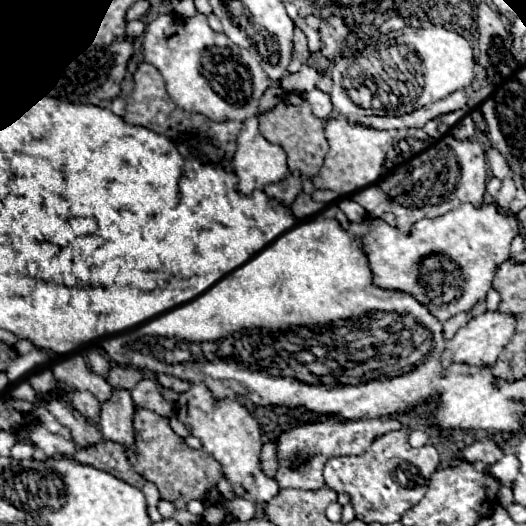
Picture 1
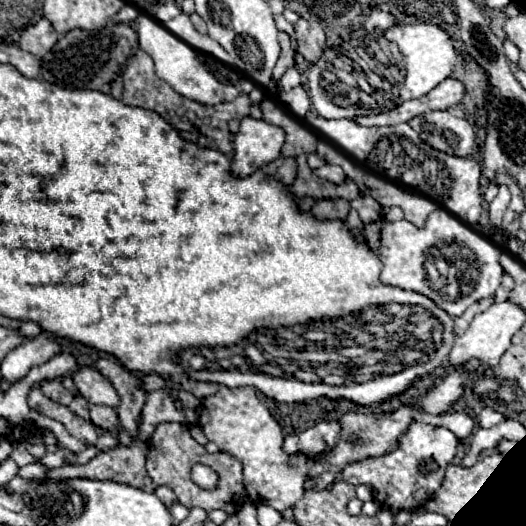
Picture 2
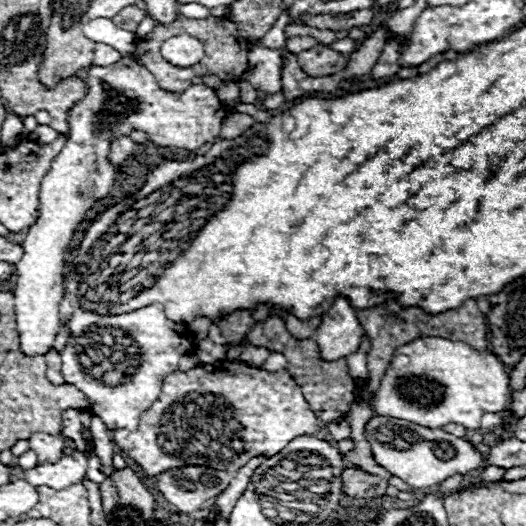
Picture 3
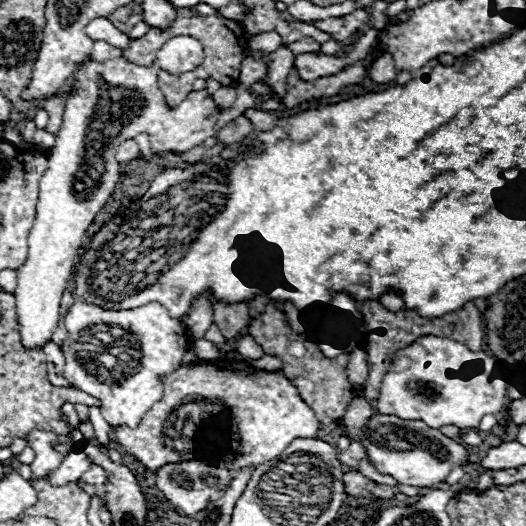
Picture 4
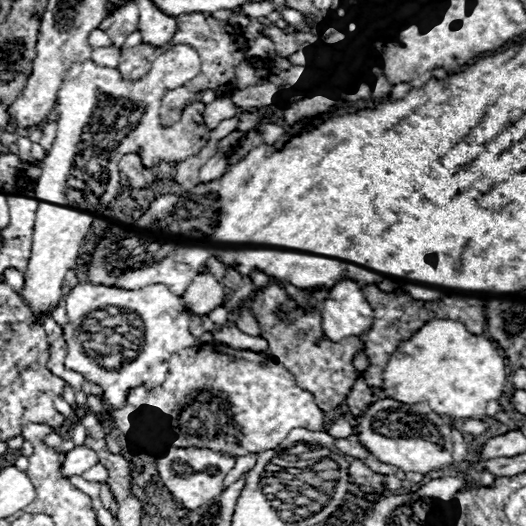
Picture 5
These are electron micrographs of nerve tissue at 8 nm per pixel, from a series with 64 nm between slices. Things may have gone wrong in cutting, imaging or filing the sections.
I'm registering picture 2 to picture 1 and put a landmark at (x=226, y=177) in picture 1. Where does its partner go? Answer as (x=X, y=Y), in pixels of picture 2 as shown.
(x=227, y=158)

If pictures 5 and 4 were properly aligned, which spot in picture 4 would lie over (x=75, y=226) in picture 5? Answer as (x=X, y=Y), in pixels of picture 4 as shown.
(x=73, y=236)

